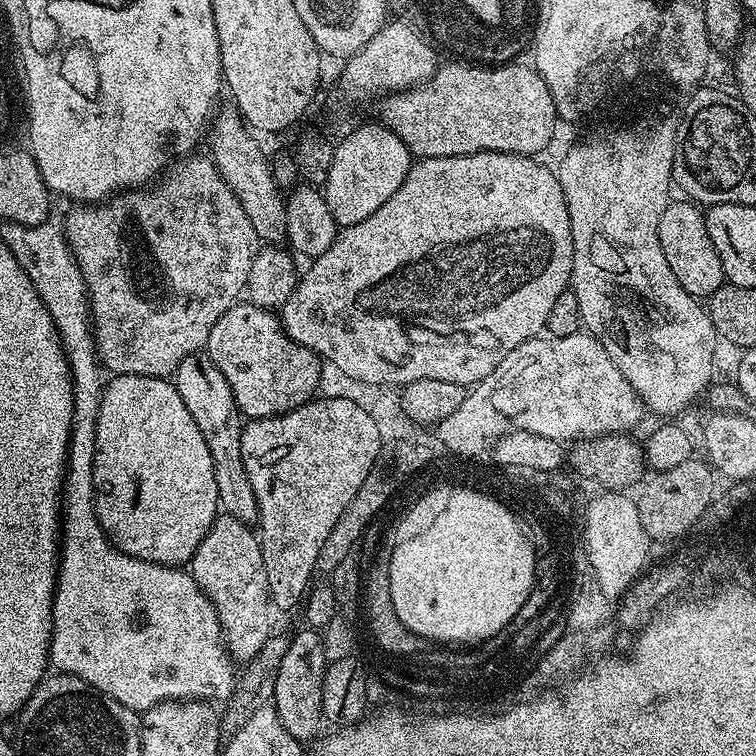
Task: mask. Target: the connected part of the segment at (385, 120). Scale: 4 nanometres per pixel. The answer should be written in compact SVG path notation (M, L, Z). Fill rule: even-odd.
M472 62L458 63L462 64L441 63L433 76L424 81L423 84L416 84L412 88L407 88L405 92L393 92L383 97L381 104L384 105L380 108L379 123L389 128L394 134L398 134L398 138L402 138L404 145L416 158L446 158L447 156L478 154L479 152L505 152L519 156L539 157L541 155L539 152L551 142L552 135L556 132L556 124L558 125L554 98L550 98L550 90L546 86L546 82L537 80L536 76L532 75L531 72L525 72L523 68L507 68L507 70L504 70L500 66L477 66Z

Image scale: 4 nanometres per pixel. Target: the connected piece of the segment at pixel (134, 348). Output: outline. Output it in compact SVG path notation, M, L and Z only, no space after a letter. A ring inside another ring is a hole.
M189 154L177 159L147 190L125 190L109 199L103 206L76 206L65 220L62 220L64 237L72 248L74 258L82 270L82 278L88 287L88 307L92 309L92 323L96 338L96 351L103 367L109 373L121 376L162 376L171 377L182 358L195 356L207 345L210 330L214 330L214 322L226 314L226 310L241 299L248 287L250 266L254 266L254 258L260 253L262 241L254 234L254 226L250 218L246 218L246 210L238 202L238 198L226 186L226 182L218 174L211 159L200 157L200 154Z

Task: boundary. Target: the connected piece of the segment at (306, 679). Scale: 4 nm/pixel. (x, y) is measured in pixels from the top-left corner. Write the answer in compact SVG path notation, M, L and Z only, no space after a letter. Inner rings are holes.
M316 630L303 631L288 640L286 655L282 658L282 666L278 668L277 682L274 683L271 703L275 707L282 726L286 726L288 733L295 740L307 742L312 739L315 741L321 735L320 724L322 725L324 720L322 682L329 661L324 660L324 640L320 637L323 635Z

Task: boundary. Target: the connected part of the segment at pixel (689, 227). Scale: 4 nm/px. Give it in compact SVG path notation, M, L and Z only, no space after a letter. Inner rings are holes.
M687 198L673 199L662 210L662 218L658 222L658 238L662 242L662 254L666 254L666 262L670 262L670 270L674 270L674 278L691 296L707 298L714 290L726 283L722 270L722 258L718 258L718 250L714 250L714 242L710 242L710 234L706 234L704 212L693 201Z

